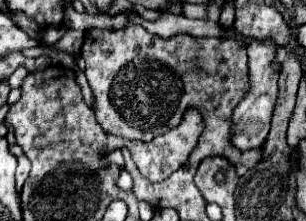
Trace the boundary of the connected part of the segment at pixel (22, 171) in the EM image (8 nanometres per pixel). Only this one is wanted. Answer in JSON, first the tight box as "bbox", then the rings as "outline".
{"bbox":[17,156,31,190],"outline":[[[19,156],[17,158],[17,190],[21,190],[25,178],[29,176],[29,168],[31,168],[31,162],[27,156]]]}

